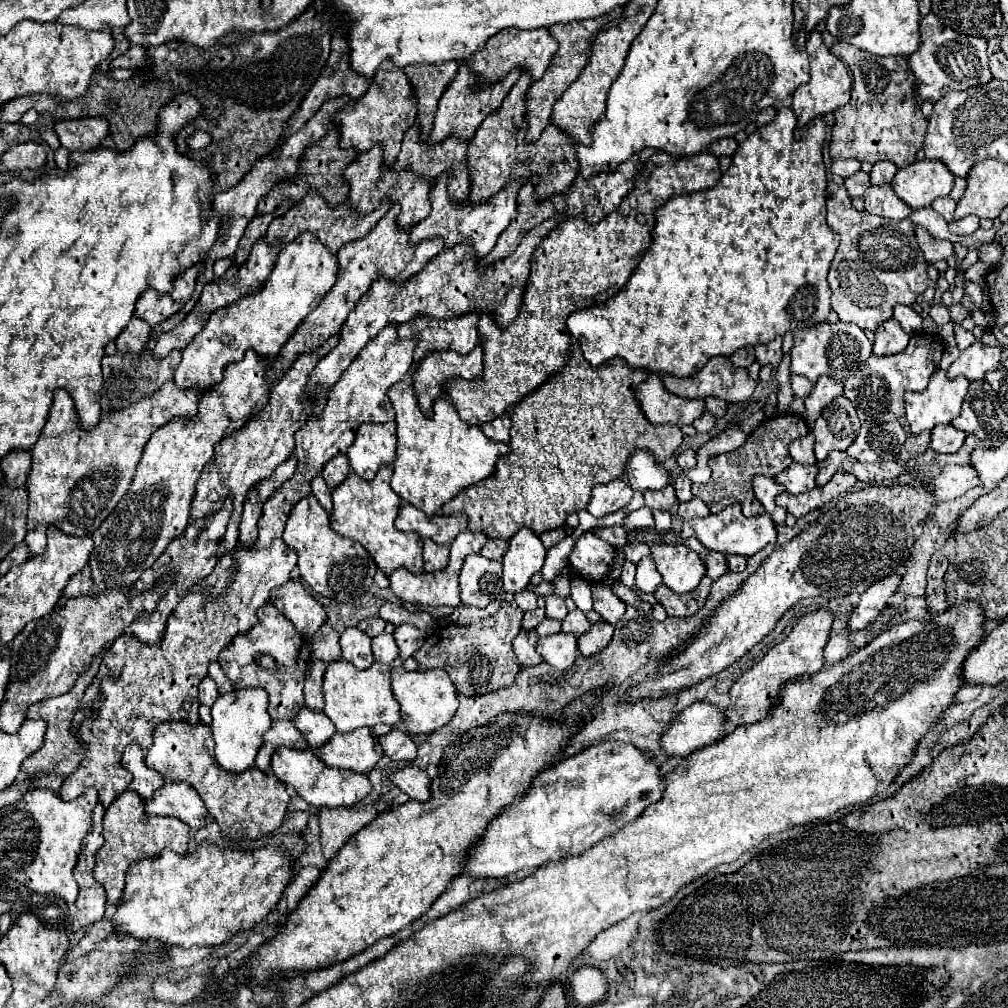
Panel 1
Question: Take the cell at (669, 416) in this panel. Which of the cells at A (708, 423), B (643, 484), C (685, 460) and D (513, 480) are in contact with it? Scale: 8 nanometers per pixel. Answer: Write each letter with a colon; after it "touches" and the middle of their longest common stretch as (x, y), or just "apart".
A: touches (698, 417)
B: apart
C: apart
D: touches (643, 410)

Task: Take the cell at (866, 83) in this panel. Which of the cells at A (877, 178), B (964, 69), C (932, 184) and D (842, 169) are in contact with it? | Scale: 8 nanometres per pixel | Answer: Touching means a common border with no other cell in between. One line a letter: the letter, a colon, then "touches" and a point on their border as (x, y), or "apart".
A: touches (888, 160)
B: touches (915, 80)
C: touches (907, 165)
D: touches (848, 158)

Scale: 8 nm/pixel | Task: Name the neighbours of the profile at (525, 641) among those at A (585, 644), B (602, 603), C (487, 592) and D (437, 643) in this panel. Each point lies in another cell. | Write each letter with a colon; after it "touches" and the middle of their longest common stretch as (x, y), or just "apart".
A: apart
B: apart
C: apart
D: touches (513, 649)

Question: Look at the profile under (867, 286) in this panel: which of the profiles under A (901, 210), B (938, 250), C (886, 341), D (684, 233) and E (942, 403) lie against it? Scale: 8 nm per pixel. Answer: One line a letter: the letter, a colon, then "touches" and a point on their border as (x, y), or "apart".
A: touches (885, 216)
B: touches (919, 246)
C: touches (882, 323)
D: touches (835, 250)
E: apart

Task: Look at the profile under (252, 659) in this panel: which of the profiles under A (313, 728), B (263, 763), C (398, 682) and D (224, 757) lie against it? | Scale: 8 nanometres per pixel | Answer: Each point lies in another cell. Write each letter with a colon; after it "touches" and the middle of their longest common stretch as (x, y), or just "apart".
A: touches (297, 712)
B: touches (283, 719)
C: apart
D: touches (266, 694)

